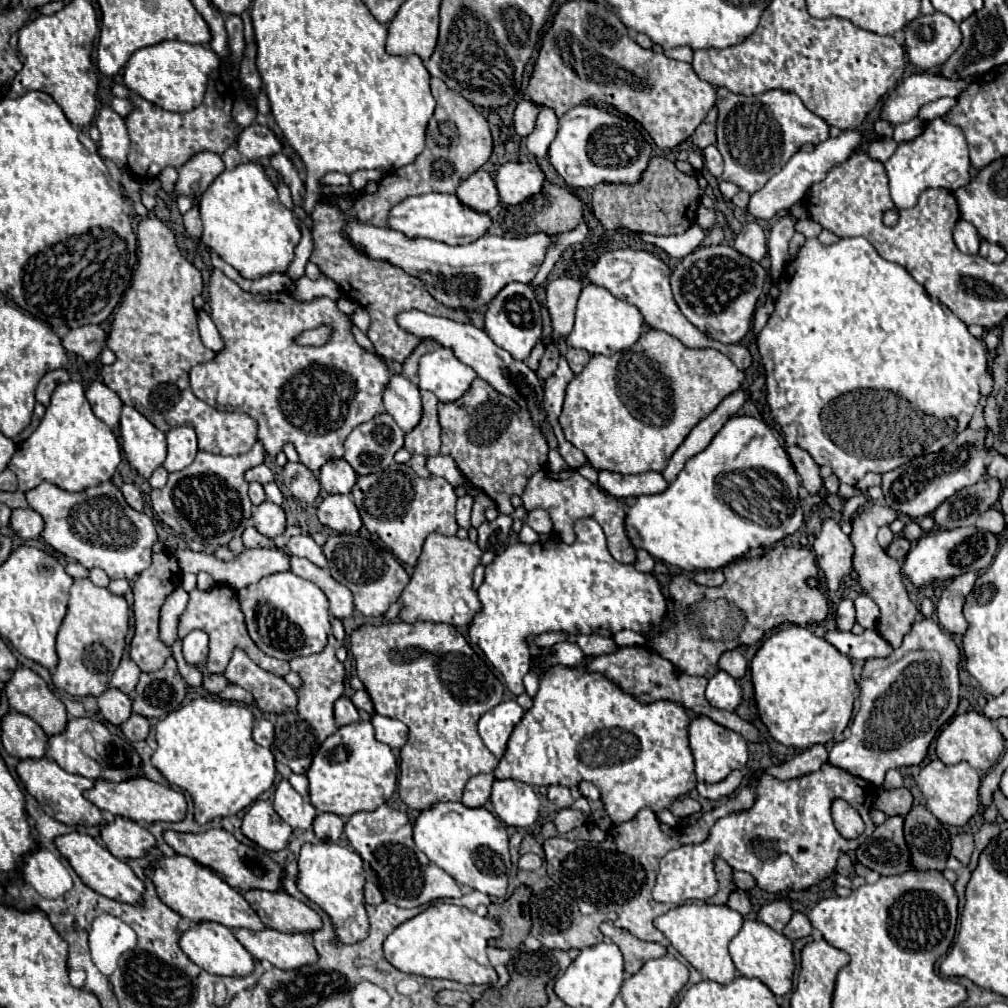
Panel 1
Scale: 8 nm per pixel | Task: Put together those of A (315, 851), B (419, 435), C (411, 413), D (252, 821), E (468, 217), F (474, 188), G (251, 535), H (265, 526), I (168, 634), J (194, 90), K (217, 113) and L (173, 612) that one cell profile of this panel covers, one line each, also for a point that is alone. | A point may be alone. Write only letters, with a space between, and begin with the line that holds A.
A
B
C
D
E
F
G
H
I L
J
K

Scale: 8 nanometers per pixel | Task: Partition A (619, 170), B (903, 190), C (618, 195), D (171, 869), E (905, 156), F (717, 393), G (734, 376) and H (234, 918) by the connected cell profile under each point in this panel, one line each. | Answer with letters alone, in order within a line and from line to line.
A
B E
C
D H
F G

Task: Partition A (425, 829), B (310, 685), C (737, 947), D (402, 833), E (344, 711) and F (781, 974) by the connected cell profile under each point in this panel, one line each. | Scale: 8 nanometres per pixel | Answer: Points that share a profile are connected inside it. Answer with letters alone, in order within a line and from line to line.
A
B
C F
D
E

